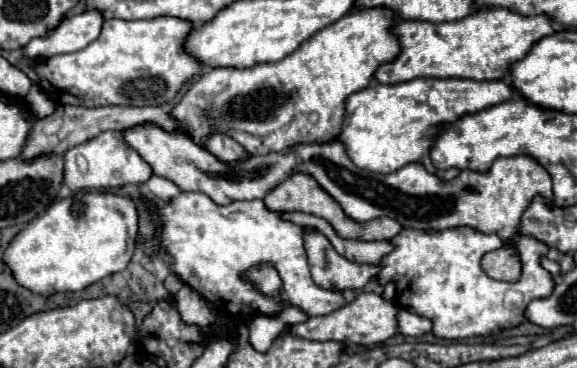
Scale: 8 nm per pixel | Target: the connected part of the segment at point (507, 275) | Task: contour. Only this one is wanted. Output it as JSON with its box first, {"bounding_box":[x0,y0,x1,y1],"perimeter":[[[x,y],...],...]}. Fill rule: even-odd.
{"bounding_box":[125,125,553,281],"perimeter":[[[139,125],[125,131],[125,141],[155,169],[155,175],[173,181],[181,191],[201,191],[219,205],[239,199],[263,199],[293,173],[303,173],[311,175],[341,205],[343,213],[357,223],[389,215],[403,227],[421,231],[473,227],[483,233],[497,233],[505,239],[505,251],[501,261],[483,261],[483,269],[489,277],[505,281],[519,279],[519,257],[509,241],[517,235],[521,213],[533,195],[553,199],[549,173],[527,155],[497,159],[487,171],[461,171],[455,179],[441,181],[425,171],[421,163],[409,163],[387,175],[363,171],[347,159],[347,151],[339,139],[331,143],[299,143],[295,151],[251,155],[243,163],[223,163],[207,149],[191,143],[187,135],[167,133],[155,125]]]}

